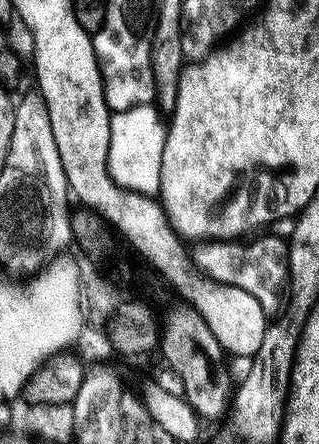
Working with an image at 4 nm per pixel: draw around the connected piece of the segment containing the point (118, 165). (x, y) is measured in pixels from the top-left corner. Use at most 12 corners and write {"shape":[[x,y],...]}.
{"shape":[[153,103],[110,118],[106,165],[120,187],[158,196],[167,125]]}

